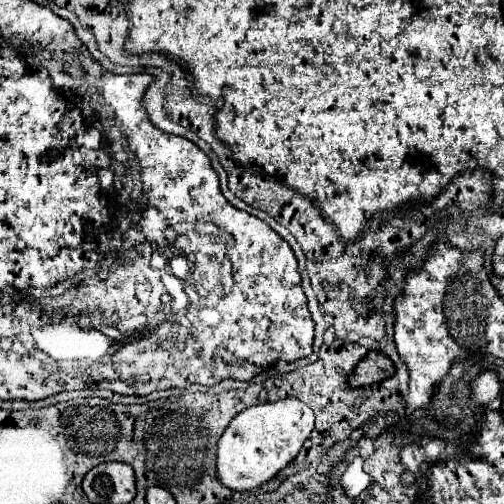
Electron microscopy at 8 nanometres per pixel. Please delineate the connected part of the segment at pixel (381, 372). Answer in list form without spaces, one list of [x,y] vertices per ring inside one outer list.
[[[379,347],[375,353],[367,353],[365,359],[357,363],[353,373],[349,375],[349,387],[373,385],[393,375],[395,375],[395,365]]]

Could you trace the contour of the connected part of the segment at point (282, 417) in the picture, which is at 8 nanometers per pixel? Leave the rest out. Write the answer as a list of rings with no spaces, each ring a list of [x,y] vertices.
[[[293,397],[241,411],[217,443],[217,479],[233,491],[249,491],[271,481],[297,457],[313,431],[313,421],[311,407]]]

